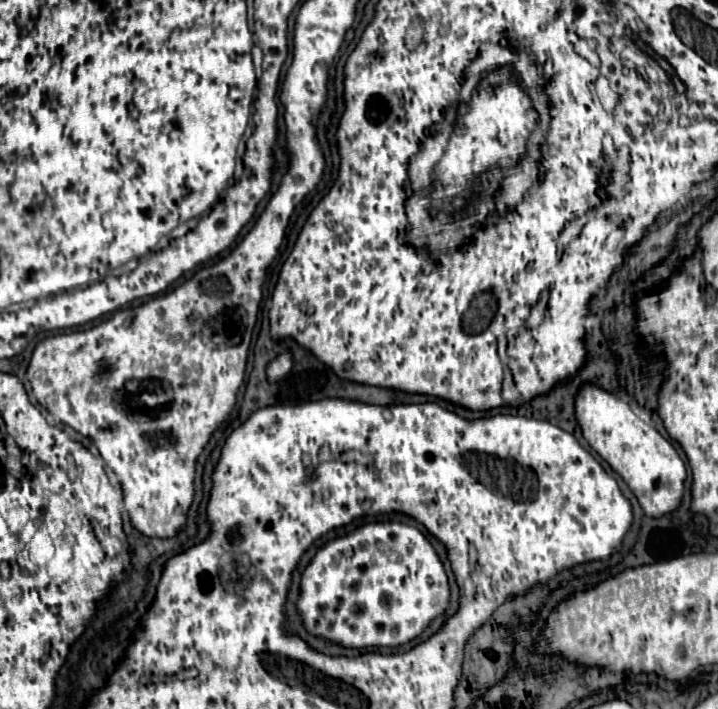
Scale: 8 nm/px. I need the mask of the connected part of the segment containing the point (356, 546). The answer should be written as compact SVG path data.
M375 522L327 542L303 572L297 608L307 630L347 648L401 646L443 614L449 586L425 534L401 522Z

